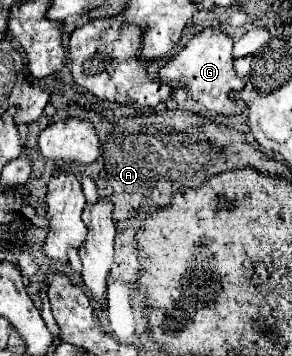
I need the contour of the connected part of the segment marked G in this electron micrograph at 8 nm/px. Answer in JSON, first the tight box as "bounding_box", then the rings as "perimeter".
{"bounding_box":[159,28,243,116],"perimeter":[[[205,28],[203,32],[193,36],[187,46],[159,70],[159,78],[163,82],[187,84],[191,96],[195,98],[195,112],[197,108],[207,108],[207,116],[233,116],[233,110],[235,114],[243,112],[243,102],[235,102],[229,98],[231,92],[243,90],[243,80],[235,74],[233,60],[233,40],[217,28]]]}

